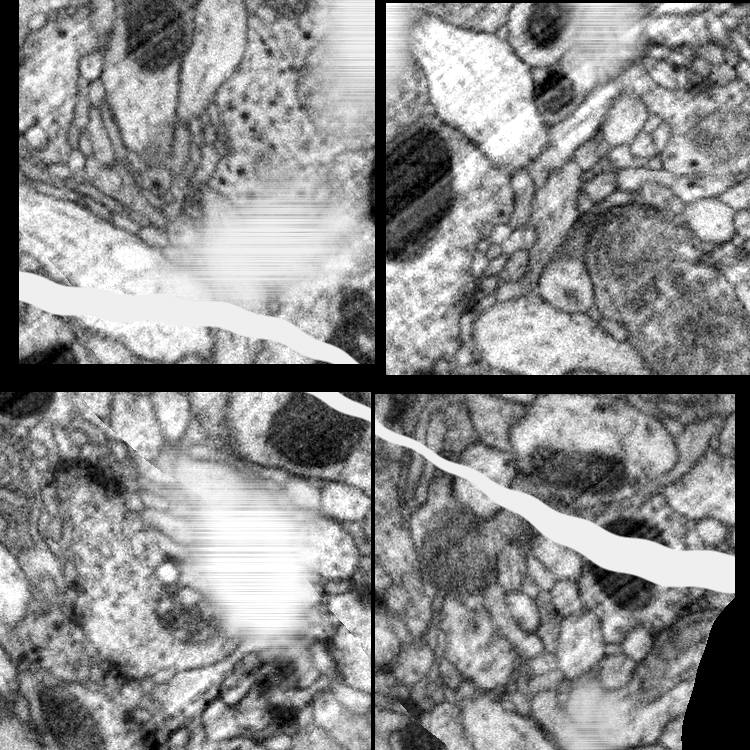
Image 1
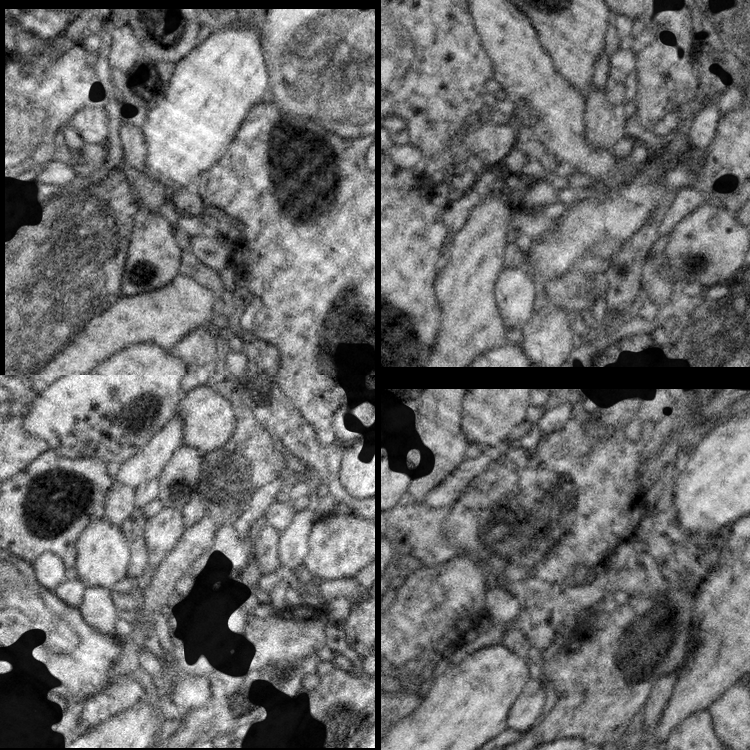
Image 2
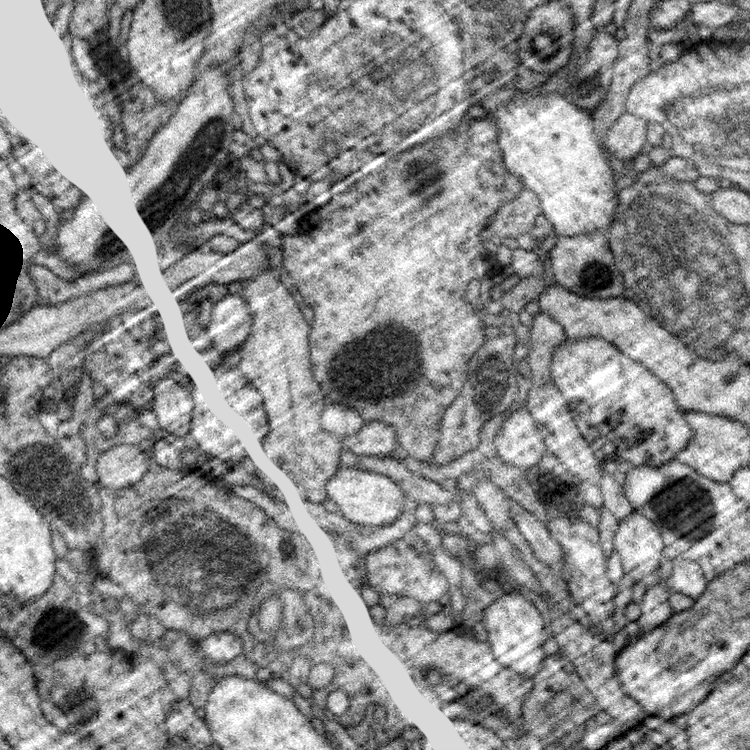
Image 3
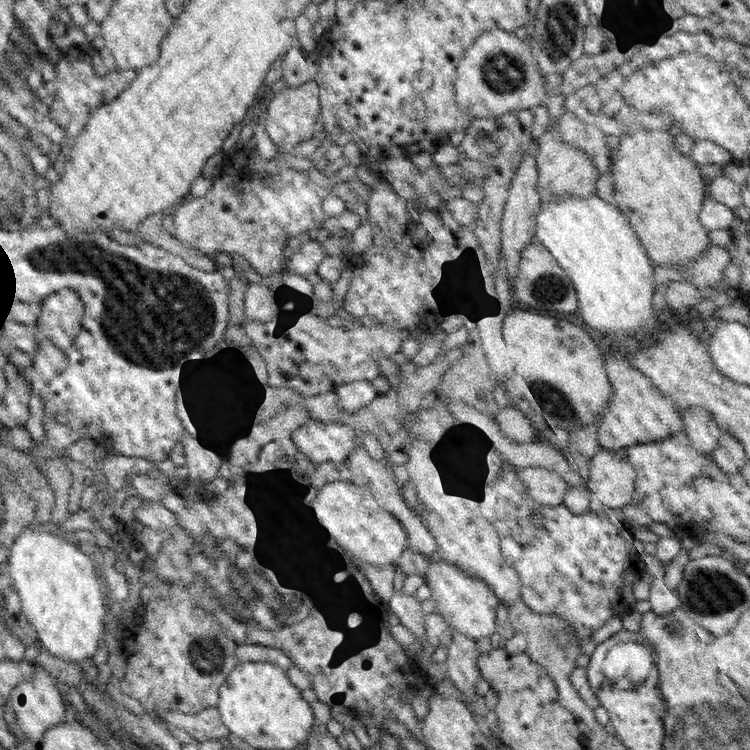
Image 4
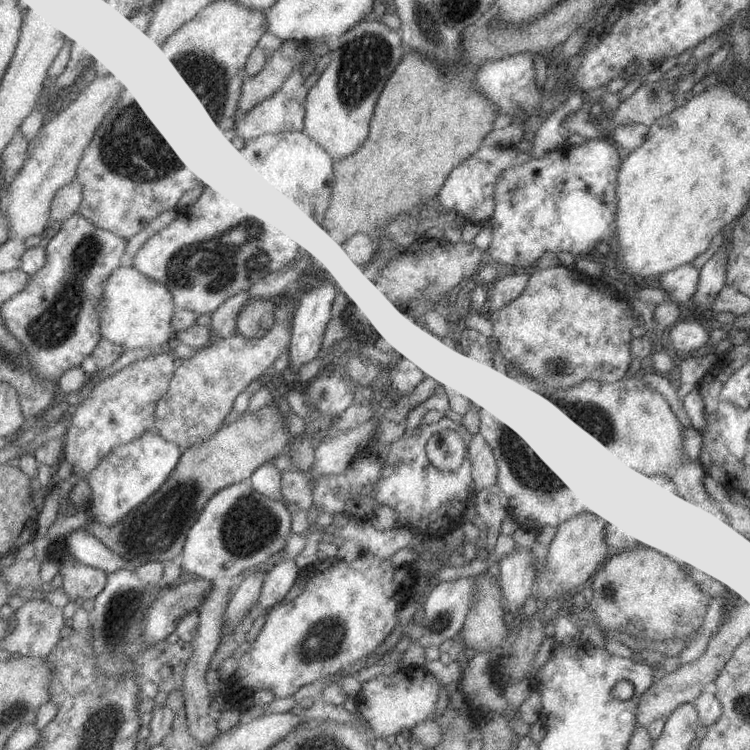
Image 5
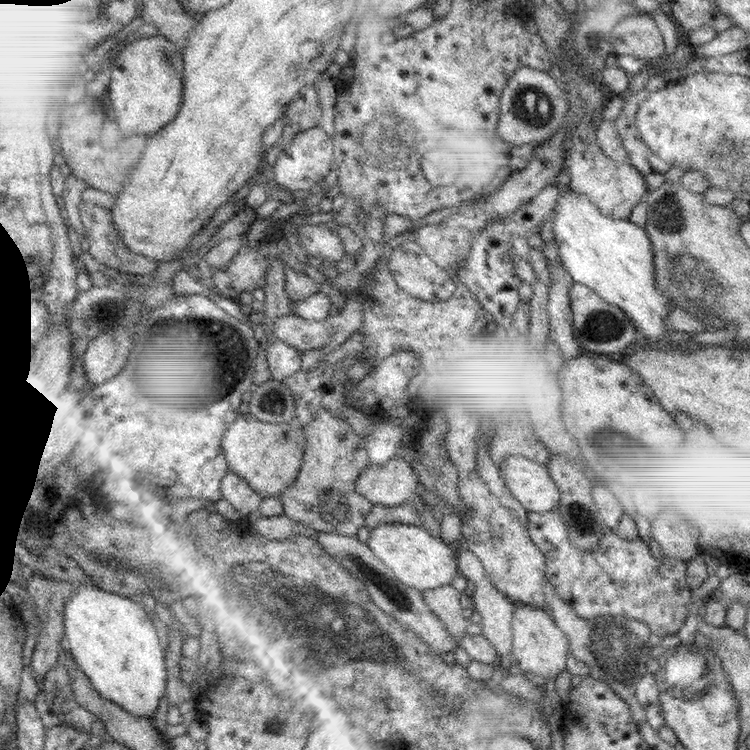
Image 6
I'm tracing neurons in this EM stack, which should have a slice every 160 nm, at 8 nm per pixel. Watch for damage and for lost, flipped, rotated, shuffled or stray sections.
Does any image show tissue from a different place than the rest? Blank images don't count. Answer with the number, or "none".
5

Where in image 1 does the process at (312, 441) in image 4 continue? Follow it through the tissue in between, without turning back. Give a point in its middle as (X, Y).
(337, 500)

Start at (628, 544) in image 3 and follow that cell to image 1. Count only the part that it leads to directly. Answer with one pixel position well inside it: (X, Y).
(581, 647)

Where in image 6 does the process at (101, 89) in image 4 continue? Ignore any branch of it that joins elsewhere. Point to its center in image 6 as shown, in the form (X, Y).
(79, 123)

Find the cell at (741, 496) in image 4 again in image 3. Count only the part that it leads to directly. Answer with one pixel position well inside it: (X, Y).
(704, 522)

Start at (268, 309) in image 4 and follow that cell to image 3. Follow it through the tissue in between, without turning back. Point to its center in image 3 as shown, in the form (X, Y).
(231, 324)

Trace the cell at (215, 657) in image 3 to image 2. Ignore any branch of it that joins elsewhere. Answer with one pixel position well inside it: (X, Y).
(499, 605)

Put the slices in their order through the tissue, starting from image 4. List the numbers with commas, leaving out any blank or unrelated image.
4, 6, 3, 2, 1

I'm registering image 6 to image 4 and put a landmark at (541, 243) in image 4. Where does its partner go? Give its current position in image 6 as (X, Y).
(583, 284)

